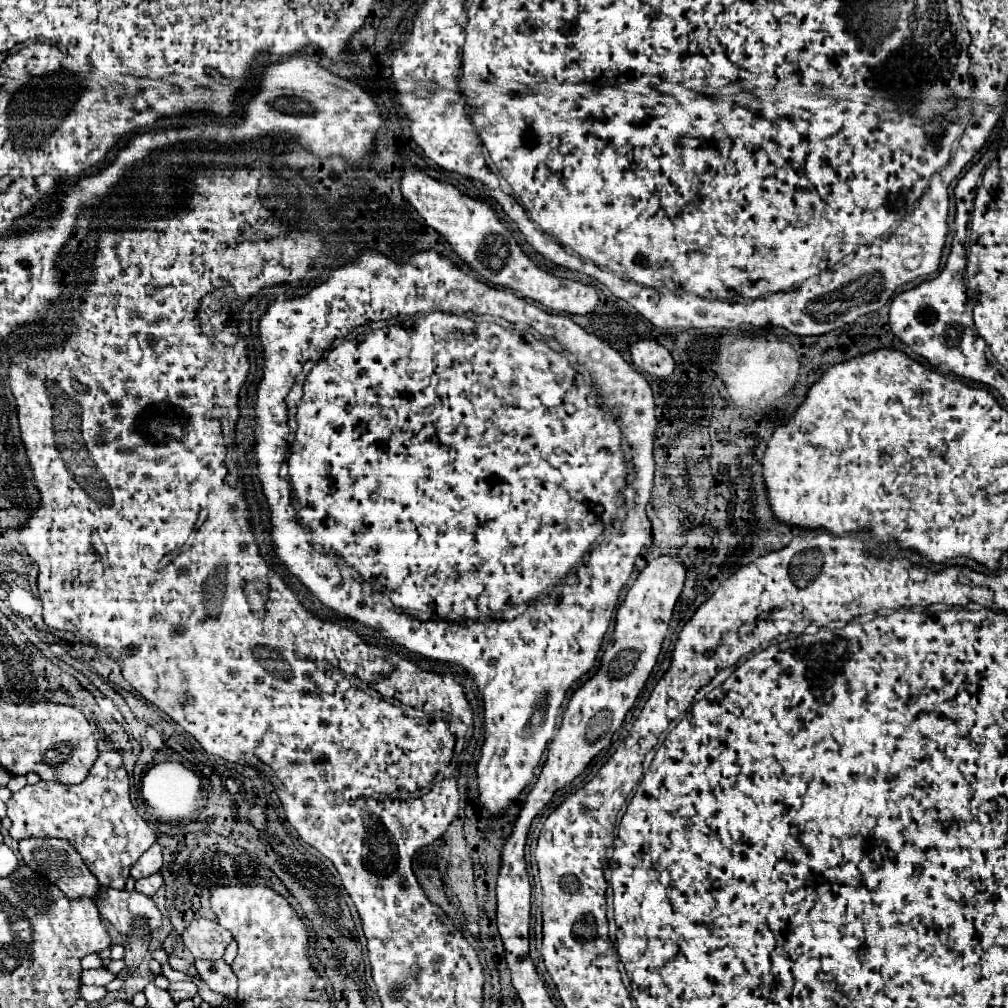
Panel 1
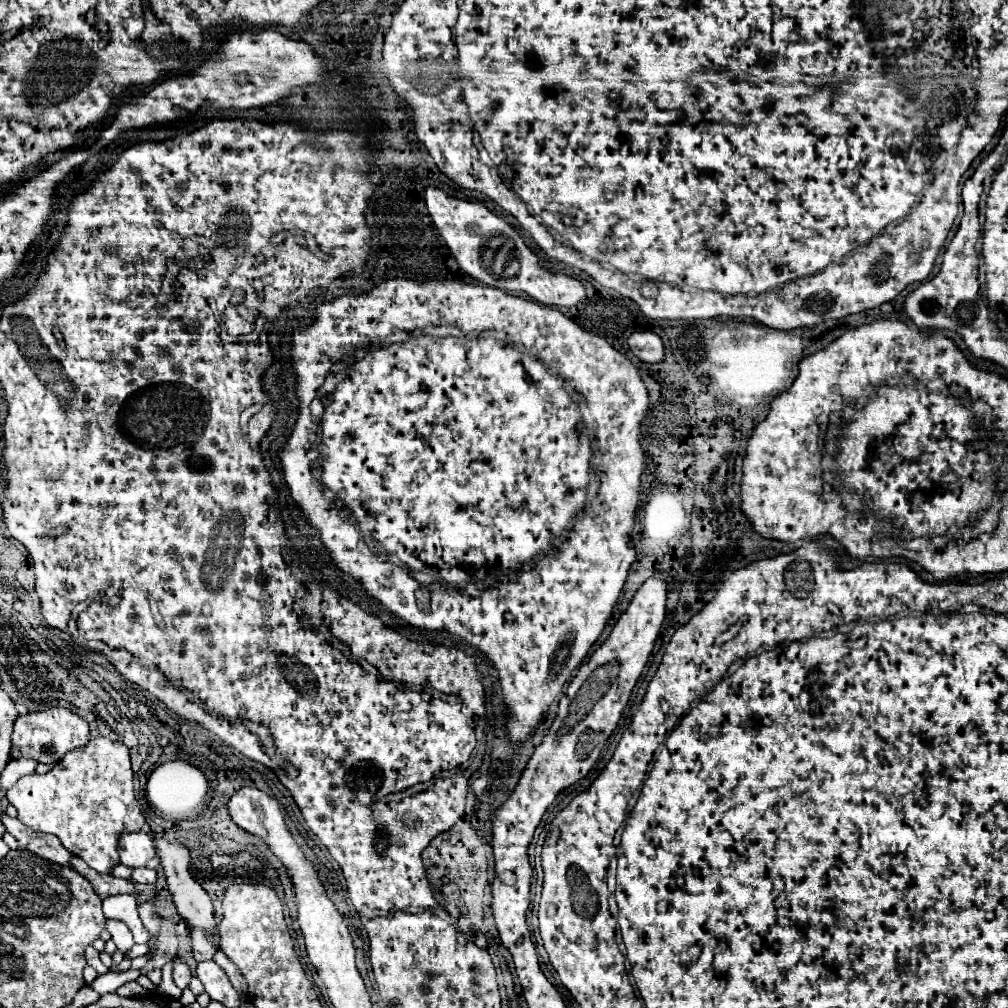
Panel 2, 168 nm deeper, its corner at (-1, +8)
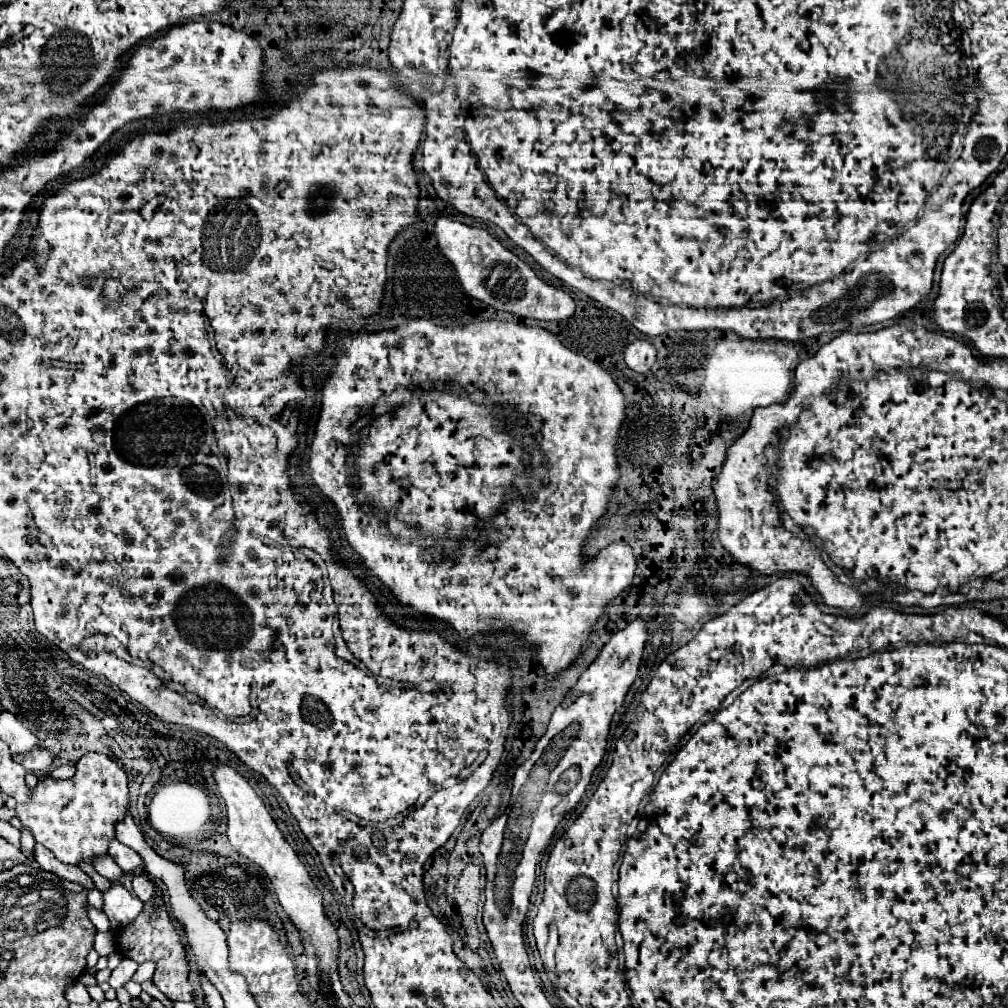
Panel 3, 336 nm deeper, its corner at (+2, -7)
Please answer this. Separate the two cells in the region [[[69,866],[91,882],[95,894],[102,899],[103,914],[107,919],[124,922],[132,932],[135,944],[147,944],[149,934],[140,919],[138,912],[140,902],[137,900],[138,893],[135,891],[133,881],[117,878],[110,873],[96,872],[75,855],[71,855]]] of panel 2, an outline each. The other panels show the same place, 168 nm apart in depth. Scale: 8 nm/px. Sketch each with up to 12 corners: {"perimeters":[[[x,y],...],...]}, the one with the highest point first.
{"perimeters":[[[71,855],[69,866],[91,882],[100,899],[138,896],[130,879],[101,874]],[[138,896],[102,899],[107,919],[124,922],[135,944],[147,944],[149,934],[140,919]]]}

